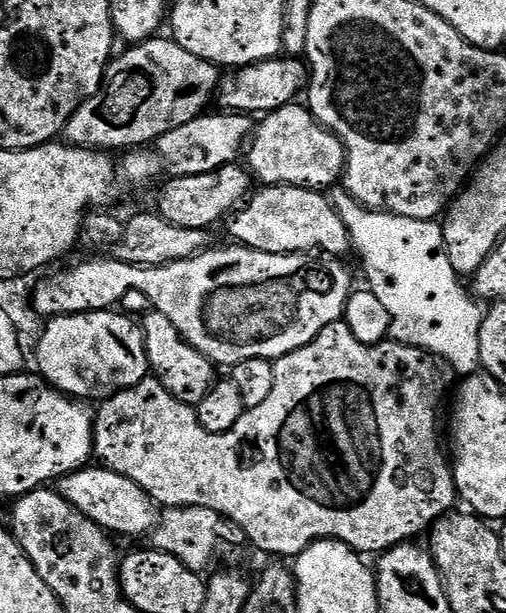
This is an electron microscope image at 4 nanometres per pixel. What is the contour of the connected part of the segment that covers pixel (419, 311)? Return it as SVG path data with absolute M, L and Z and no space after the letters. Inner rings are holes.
M342 186L330 189L329 199L341 222L345 222L352 249L359 251L363 259L366 287L377 294L385 310L389 310L390 339L423 348L446 367L448 364L453 371L460 372L460 377L478 373L484 309L468 289L468 293L463 289L460 273L455 272L453 262L449 262L442 223L405 218L388 211L373 212L353 199Z

